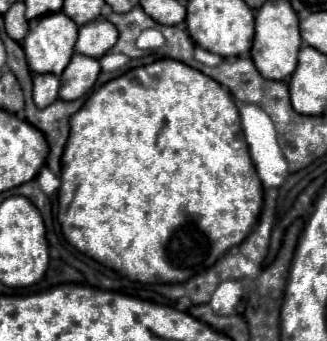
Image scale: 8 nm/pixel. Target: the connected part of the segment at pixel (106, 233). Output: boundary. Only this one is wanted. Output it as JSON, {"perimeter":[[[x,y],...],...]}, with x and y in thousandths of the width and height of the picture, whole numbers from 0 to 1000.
{"perimeter":[[[498,170],[468,188],[394,205],[388,217],[352,235],[333,235],[327,246],[297,258],[266,287],[254,317],[235,323],[235,334],[223,334],[217,346],[217,393],[211,393],[211,416],[199,428],[193,469],[187,469],[187,551],[180,551],[180,628],[174,628],[193,692],[217,721],[303,762],[309,774],[339,780],[346,792],[388,809],[394,821],[450,827],[450,833],[566,827],[584,809],[645,786],[670,751],[682,751],[700,727],[731,721],[755,698],[755,686],[774,674],[774,663],[792,645],[798,598],[804,598],[804,545],[768,475],[761,428],[737,381],[731,328],[700,264],[688,264],[670,240],[657,240],[651,229],[627,223],[621,211],[560,182]]]}

